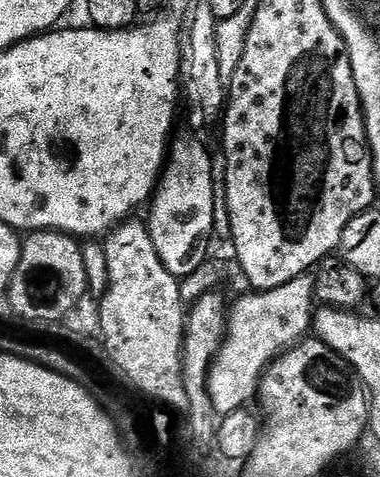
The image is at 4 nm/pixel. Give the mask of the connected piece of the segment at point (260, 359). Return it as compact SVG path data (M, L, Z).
M308 274L295 277L287 285L279 285L279 289L270 291L250 290L249 295L241 295L232 300L227 311L225 324L225 340L213 359L209 370L209 400L213 403L213 410L218 416L232 415L254 402L261 386L261 377L277 356L289 350L294 343L300 343L310 334L313 326L313 313L315 310L315 296L313 294L313 281Z

